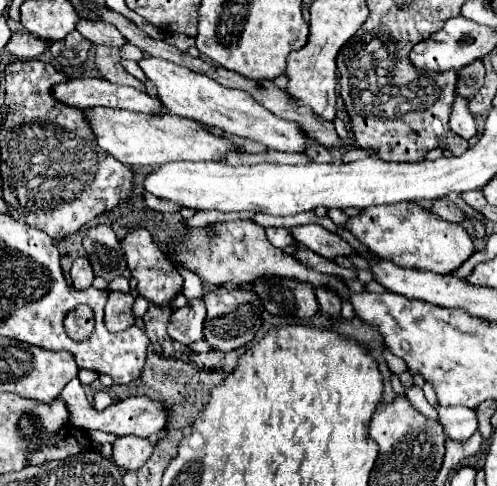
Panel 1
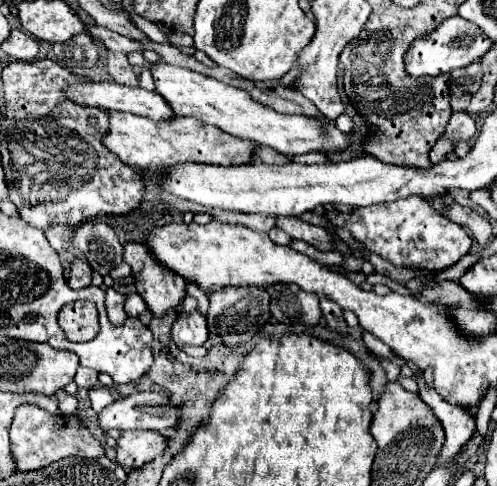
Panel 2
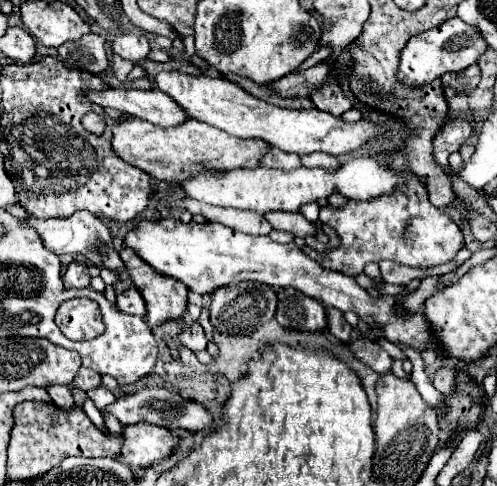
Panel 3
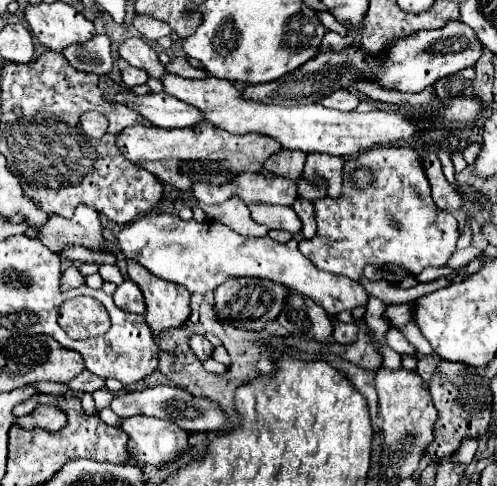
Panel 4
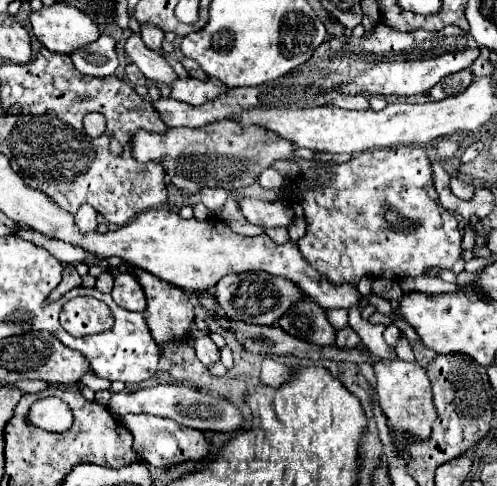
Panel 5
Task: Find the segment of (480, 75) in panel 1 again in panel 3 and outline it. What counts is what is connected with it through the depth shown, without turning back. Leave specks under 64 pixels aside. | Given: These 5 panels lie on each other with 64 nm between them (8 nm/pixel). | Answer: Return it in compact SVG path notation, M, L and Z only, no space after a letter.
M472 64L466 70L460 72L450 72L442 76L442 86L444 86L444 94L446 98L452 98L456 94L470 94L476 90L480 82L480 66Z

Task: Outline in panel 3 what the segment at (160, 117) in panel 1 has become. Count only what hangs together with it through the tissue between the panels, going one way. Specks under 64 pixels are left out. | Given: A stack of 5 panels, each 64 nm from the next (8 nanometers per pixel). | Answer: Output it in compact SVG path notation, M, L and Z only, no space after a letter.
M122 116L112 126L110 144L124 162L142 168L156 180L168 180L172 184L182 182L200 170L256 168L260 162L260 154L266 154L270 148L262 140L242 140L236 136L228 136L220 128L214 128L192 118L188 118L184 124L178 124L176 128L160 128L132 116Z

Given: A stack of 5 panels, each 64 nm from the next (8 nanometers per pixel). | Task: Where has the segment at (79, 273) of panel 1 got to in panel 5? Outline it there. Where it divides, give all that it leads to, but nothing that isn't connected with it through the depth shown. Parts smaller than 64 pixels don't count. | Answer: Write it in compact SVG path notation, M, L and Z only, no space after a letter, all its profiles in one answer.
M66 266L64 268L64 272L62 272L62 282L56 286L56 290L52 292L52 298L56 300L56 298L60 298L62 294L66 294L68 290L72 290L72 288L78 288L82 284L82 278L78 276L78 272L76 272L76 268L74 266Z

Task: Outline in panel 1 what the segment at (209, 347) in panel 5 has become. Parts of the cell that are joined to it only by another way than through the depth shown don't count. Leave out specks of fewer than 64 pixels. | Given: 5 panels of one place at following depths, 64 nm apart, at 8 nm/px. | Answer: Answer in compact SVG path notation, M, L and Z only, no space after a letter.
M200 298L188 300L188 306L172 312L172 318L170 318L170 324L168 324L168 336L172 340L182 342L182 344L202 340L204 316L206 316L204 302Z

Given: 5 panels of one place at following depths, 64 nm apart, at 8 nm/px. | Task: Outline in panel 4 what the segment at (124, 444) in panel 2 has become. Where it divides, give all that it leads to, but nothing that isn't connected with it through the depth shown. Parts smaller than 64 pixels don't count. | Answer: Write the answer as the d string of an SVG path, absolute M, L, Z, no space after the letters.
M126 418L122 420L122 430L130 436L126 444L128 458L138 466L170 462L188 446L188 434L182 428L158 418Z

